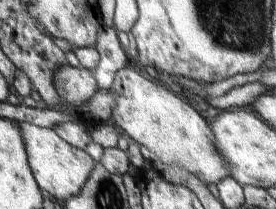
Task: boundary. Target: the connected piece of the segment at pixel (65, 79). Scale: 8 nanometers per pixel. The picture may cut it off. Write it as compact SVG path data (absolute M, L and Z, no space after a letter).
M61 65L53 71L53 89L63 103L79 107L91 99L97 89L97 83L89 69Z

